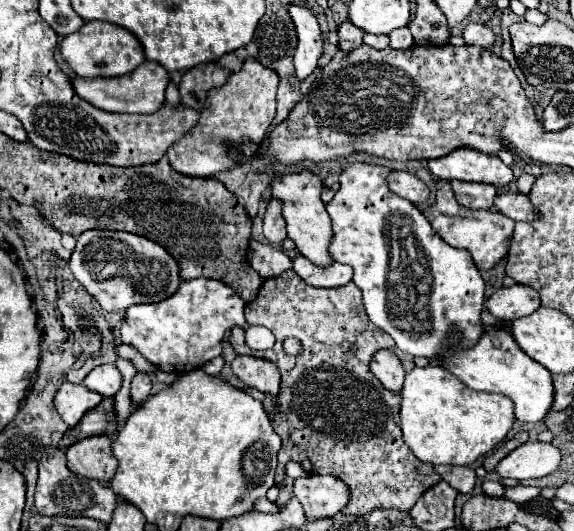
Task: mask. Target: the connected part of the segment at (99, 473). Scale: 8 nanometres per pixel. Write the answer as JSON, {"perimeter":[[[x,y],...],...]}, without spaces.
{"perimeter":[[[90,436],[78,440],[66,450],[68,470],[108,484],[118,468],[110,444],[112,440],[108,436]]]}

